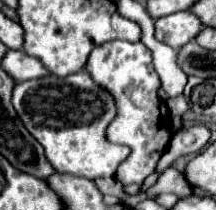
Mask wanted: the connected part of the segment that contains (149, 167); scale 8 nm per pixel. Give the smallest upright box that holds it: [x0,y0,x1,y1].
[85,41,171,185]

